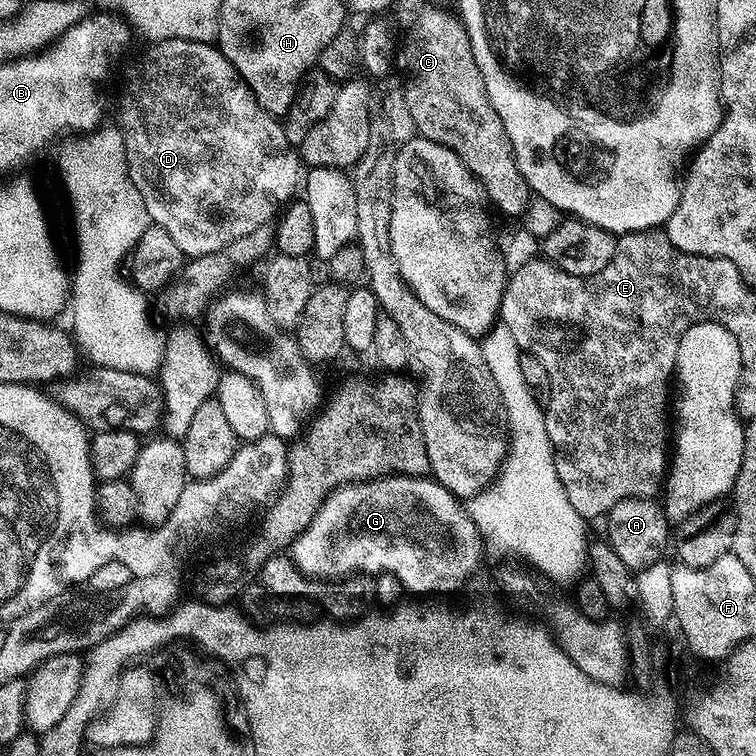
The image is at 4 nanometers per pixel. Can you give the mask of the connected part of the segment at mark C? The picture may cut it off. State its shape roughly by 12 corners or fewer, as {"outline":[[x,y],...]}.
{"outline":[[428,8],[404,44],[419,135],[454,154],[491,207],[530,189],[464,21]]}

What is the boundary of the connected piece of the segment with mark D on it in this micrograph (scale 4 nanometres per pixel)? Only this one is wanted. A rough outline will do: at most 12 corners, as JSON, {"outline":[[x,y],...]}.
{"outline":[[155,41],[118,127],[149,221],[214,254],[302,161],[215,43]]}

